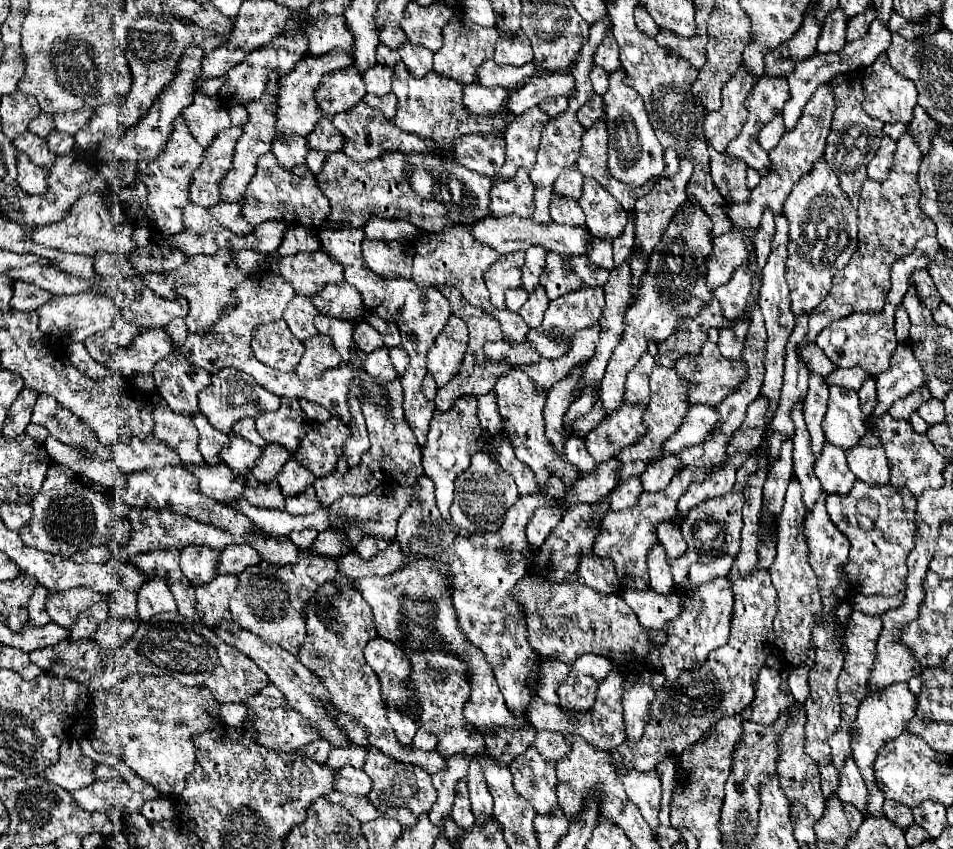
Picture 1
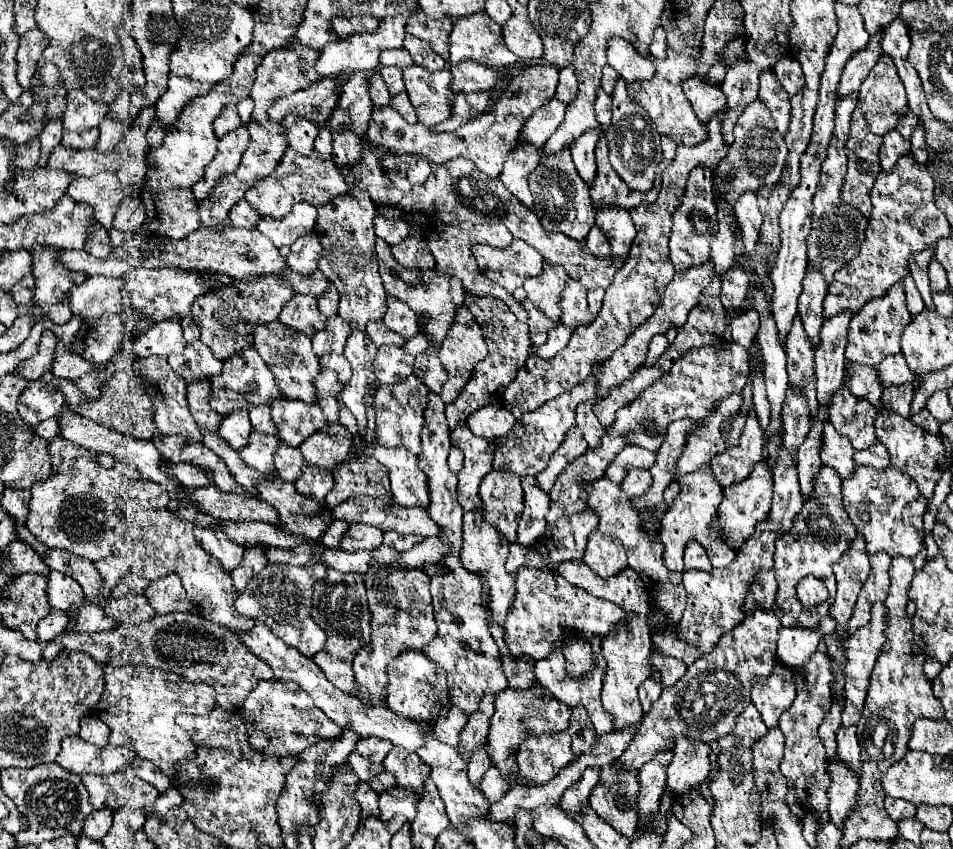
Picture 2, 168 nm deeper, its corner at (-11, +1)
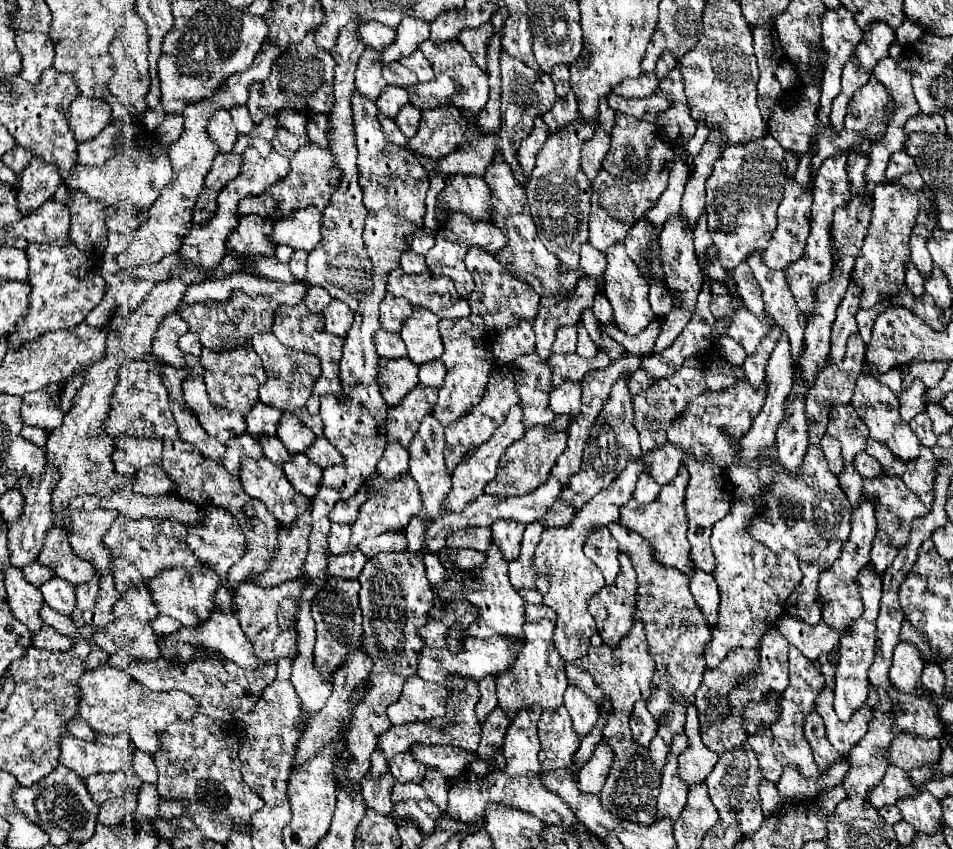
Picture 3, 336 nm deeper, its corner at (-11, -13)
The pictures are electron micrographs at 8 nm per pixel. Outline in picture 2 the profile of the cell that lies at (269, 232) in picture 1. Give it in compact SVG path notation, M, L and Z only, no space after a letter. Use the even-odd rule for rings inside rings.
M297 203L293 205L291 213L287 213L283 219L271 219L261 217L257 223L257 229L267 235L275 247L291 245L299 237L313 231L317 221L317 209L309 203Z

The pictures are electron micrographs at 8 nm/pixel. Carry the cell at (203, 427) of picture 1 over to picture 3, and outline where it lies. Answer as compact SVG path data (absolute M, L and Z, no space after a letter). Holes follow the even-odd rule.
M163 367L163 373L165 373L165 387L167 387L167 391L169 391L171 401L175 401L175 403L179 403L181 407L189 409L187 401L183 399L183 381L191 375L191 369L189 369L189 367L183 367L183 369Z

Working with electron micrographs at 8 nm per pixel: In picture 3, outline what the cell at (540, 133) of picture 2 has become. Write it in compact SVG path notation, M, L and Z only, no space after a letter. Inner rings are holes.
M569 91L563 99L557 99L555 105L541 117L543 123L547 125L549 133L557 133L559 129L563 129L565 125L573 123L575 119L579 117L579 111L577 111L577 101L573 99L573 91Z

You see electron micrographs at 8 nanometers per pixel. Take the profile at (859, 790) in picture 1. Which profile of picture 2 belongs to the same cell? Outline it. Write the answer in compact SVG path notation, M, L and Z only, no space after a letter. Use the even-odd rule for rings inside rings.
M841 725L837 729L837 753L839 757L853 769L855 773L861 773L861 759L859 759L859 743L855 737L855 727L845 727Z

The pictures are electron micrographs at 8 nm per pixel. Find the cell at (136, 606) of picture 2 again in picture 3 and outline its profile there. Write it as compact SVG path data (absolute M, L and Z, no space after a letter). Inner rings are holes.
M145 583L129 587L127 595L121 595L119 601L113 607L115 617L133 617L143 623L149 623L153 617L157 617L157 607L153 607L153 601L149 597L149 589Z

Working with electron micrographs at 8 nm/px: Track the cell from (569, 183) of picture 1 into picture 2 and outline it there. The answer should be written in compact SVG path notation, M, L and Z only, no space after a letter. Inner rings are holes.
M599 127L599 129L593 129L593 133L583 133L581 139L573 141L573 145L571 145L573 161L585 183L593 181L593 175L595 175L595 153L593 151L595 151L595 145L601 139L601 135L603 135L603 129Z

